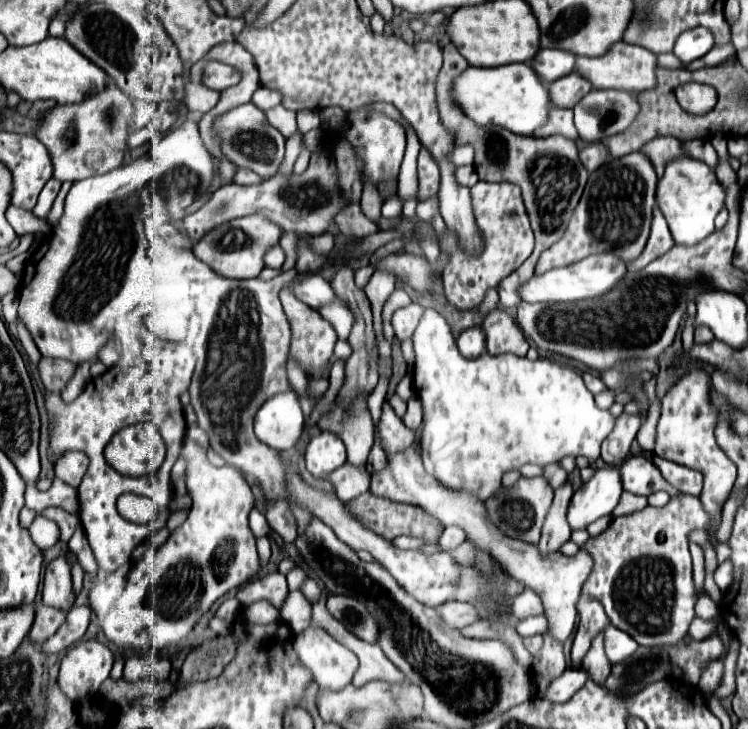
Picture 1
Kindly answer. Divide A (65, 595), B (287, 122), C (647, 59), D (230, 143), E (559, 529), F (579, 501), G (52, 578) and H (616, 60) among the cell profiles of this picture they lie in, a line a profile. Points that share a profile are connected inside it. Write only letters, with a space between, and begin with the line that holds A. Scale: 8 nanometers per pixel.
A G
B
C H
D
E
F

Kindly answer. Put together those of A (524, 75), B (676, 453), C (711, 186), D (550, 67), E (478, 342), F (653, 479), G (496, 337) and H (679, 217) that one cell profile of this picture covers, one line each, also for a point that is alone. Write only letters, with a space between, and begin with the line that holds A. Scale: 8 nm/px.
A
B
C H
D
E
F
G

